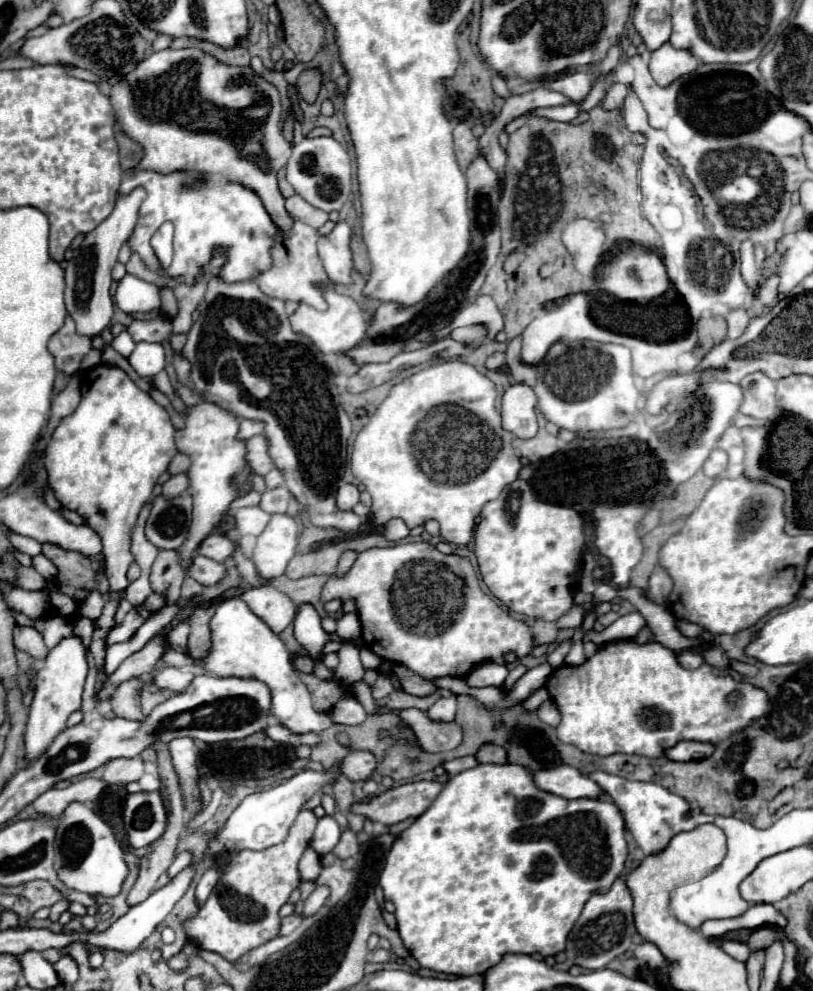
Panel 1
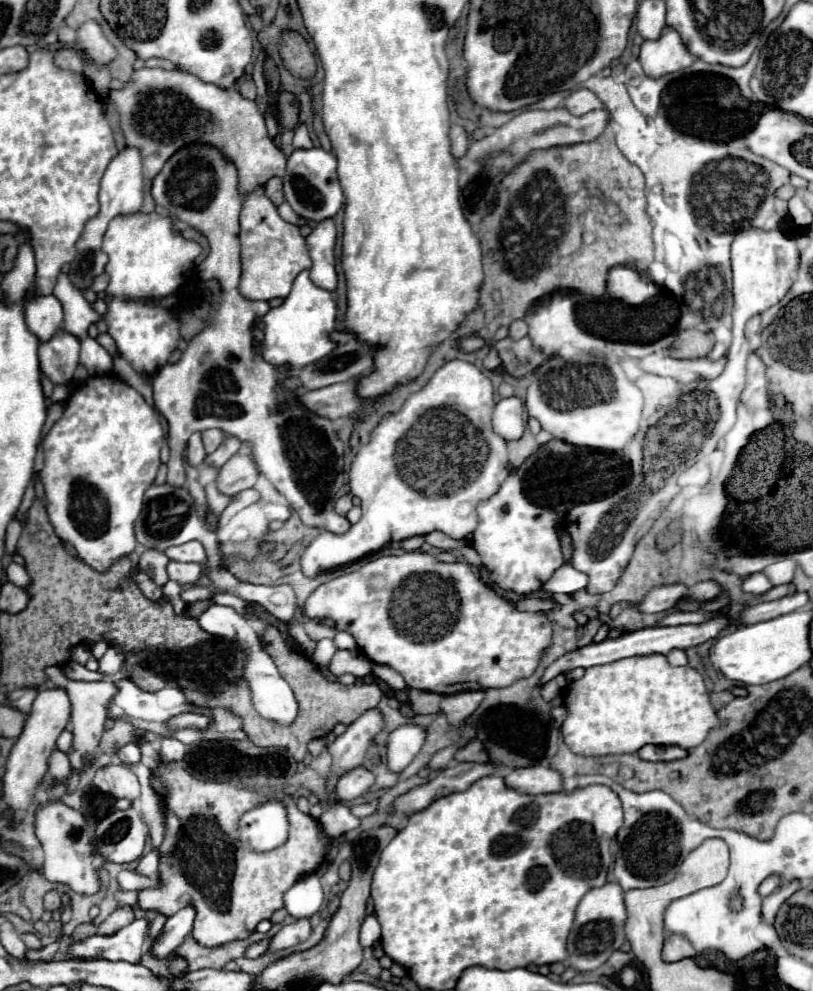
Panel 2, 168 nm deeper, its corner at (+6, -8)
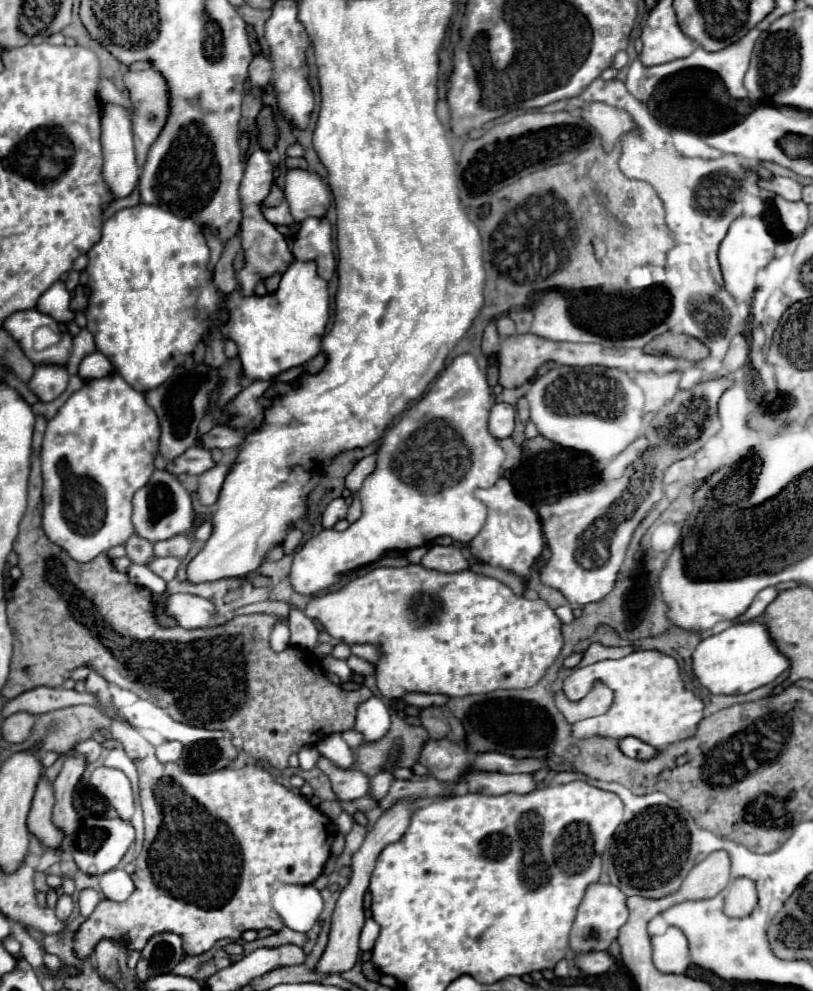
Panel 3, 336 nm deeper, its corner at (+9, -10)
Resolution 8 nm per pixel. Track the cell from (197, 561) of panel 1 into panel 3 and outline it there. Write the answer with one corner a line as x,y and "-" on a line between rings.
154,556
154,560
150,560
150,564
148,564
148,568
164,580
176,578
178,566
180,566
178,558
158,558
158,556

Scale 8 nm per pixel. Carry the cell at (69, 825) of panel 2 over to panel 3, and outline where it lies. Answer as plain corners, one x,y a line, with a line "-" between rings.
42,774
28,812
28,830
34,836
38,836
46,848
58,848
62,842
62,832
52,822
52,806
54,806
54,790
48,778

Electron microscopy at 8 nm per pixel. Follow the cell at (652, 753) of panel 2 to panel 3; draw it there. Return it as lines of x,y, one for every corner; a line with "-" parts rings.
622,738
618,746
626,756
638,758
638,760
648,760
648,758
652,758
656,754
656,750
652,746
648,746
646,742
642,742
638,738

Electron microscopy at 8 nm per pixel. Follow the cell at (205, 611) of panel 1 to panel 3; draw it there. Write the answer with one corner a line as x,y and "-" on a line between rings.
32,456
30,484
28,484
28,510
20,522
20,534
14,542
18,554
18,568
22,576
16,580
12,600
8,602
8,620
14,630
14,656
10,678
2,690
6,700
28,692
30,688
62,686
74,668
88,666
104,680
130,690
144,700
154,700
160,708
170,708
170,716
184,724
194,724
206,730
228,730
232,736
244,740
242,750
258,760
270,762
274,768
288,768
288,758
302,746
318,744
334,732
352,730
356,724
358,706
372,696
362,686
360,690
346,692
332,684
314,652
288,646
284,652
274,652
268,638
274,628
274,618
268,614
234,616
232,620
212,628
160,628
154,618
152,592
136,586
126,574
112,566
106,554
98,554
92,562
80,564
72,560
60,546
50,542
40,526
42,508
42,474
40,458

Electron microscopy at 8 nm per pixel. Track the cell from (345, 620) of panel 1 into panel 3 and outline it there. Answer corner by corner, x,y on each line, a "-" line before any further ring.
354,644
352,654
358,658
364,658
364,660
370,660
370,664
374,664
374,666
378,664
378,656
380,656
378,648
372,644

